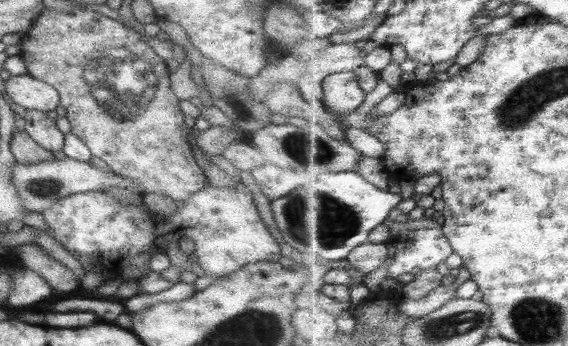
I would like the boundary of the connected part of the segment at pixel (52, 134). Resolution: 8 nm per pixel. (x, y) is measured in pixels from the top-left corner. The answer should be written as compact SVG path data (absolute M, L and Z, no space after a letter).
M27 110L26 132L47 151L61 151L64 149L64 135L57 128L56 121L49 119L46 112Z

